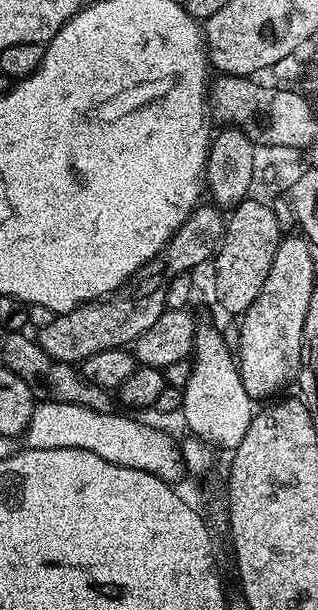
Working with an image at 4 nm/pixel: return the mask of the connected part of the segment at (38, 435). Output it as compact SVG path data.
M44 401L34 406L24 441L32 449L83 449L124 467L148 471L167 483L178 483L184 474L184 462L179 442L173 441L162 429L121 417L118 411L101 413L72 403Z

